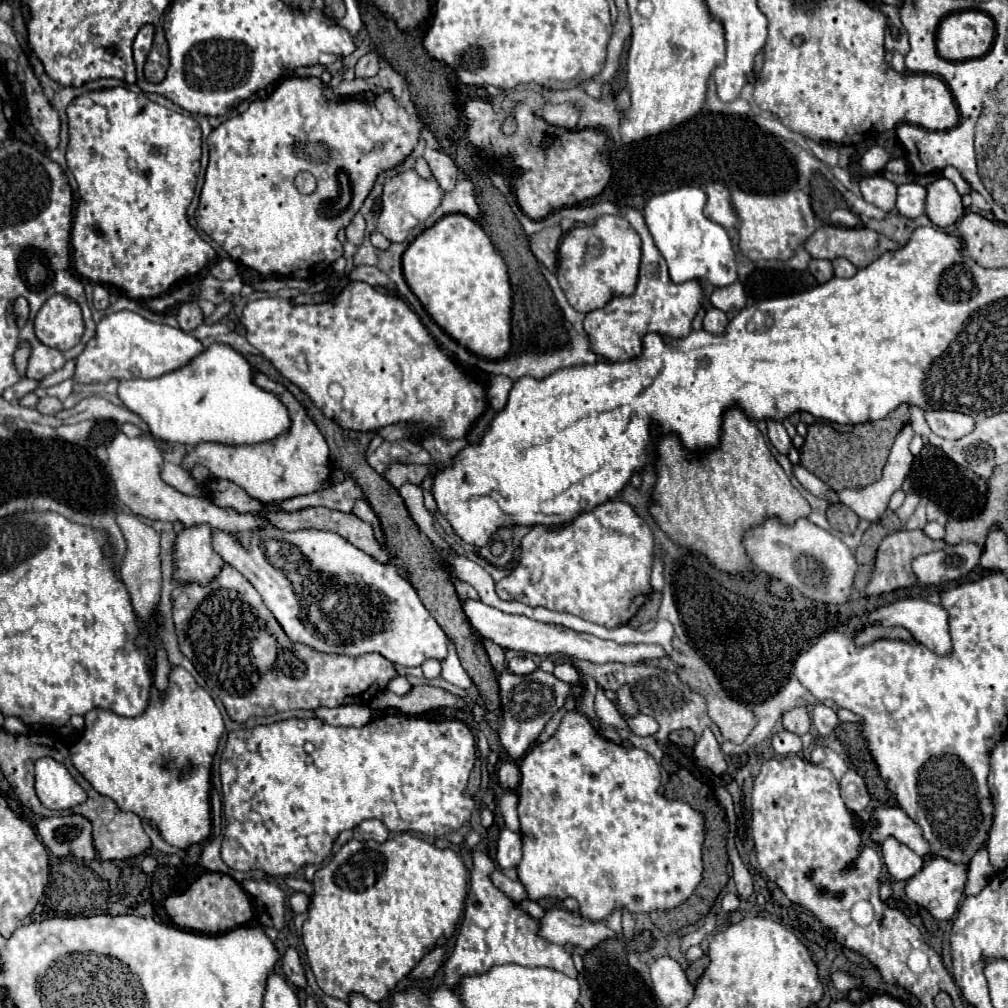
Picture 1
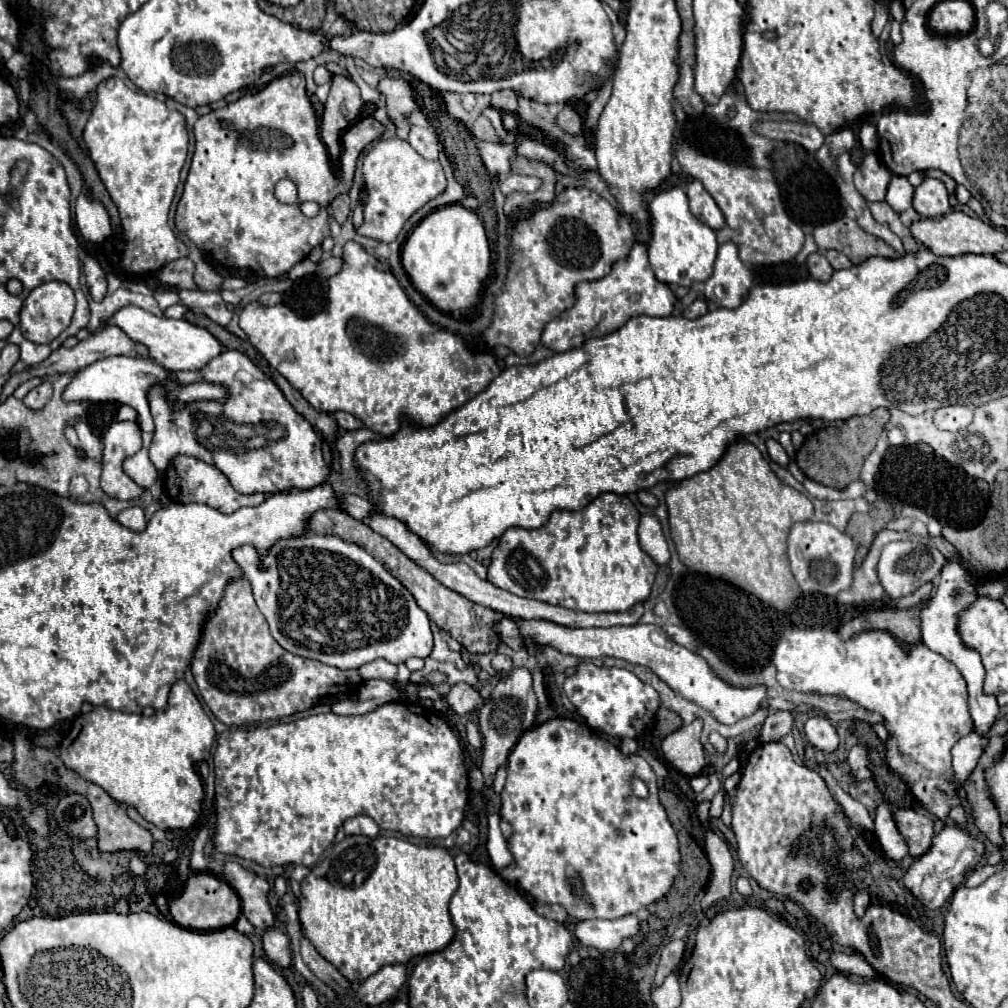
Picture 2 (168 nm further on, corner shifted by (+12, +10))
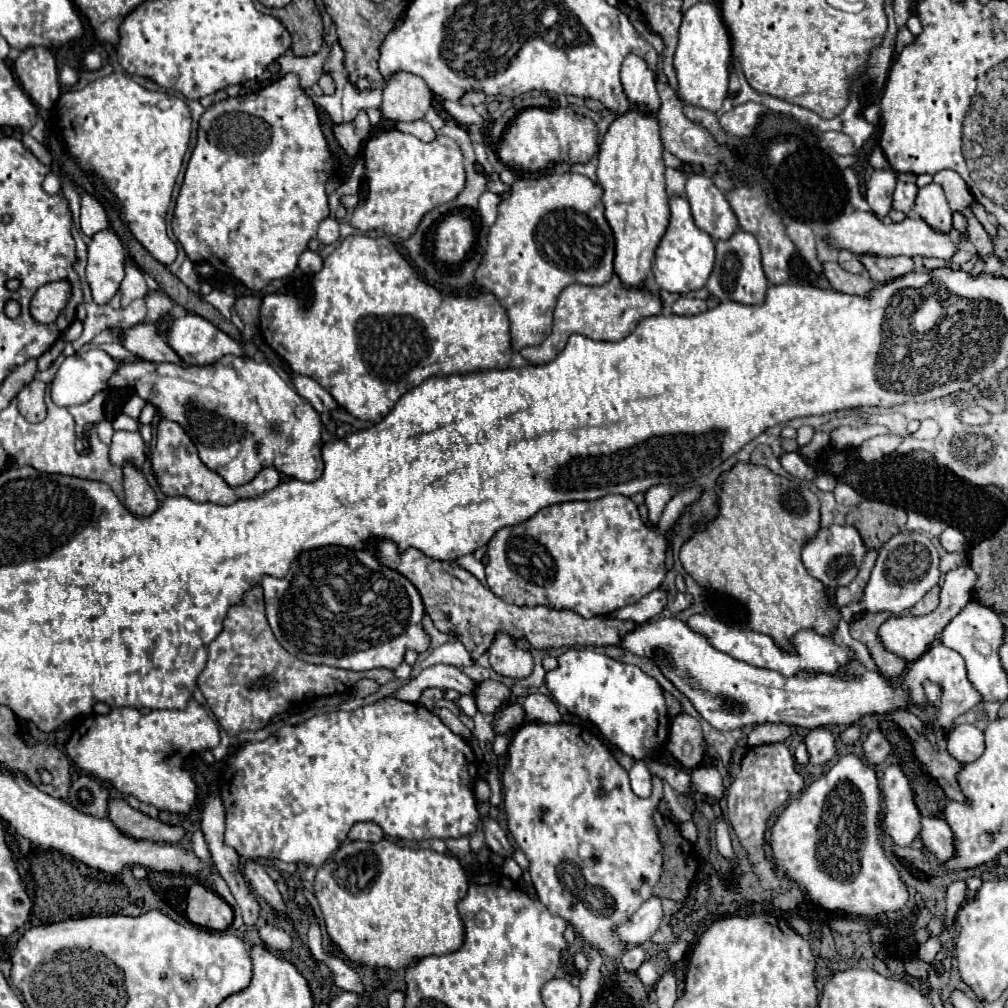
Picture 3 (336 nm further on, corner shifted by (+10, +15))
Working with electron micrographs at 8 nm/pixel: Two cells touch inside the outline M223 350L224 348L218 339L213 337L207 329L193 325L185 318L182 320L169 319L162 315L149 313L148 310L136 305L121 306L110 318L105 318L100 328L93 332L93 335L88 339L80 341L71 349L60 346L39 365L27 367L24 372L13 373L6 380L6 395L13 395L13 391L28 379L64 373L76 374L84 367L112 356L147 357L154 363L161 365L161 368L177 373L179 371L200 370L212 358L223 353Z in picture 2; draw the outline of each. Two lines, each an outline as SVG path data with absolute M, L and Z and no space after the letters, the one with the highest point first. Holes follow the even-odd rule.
M136 305L121 306L110 318L105 318L101 326L111 325L121 329L133 344L141 345L147 352L147 358L161 365L161 368L177 373L202 369L212 358L223 353L223 346L207 331L187 319L169 319L162 315L149 313Z
M111 325L100 326L97 331L93 332L93 335L84 341L80 341L68 349L64 346L60 346L59 349L53 351L47 359L42 361L39 365L32 365L32 367L27 367L24 372L13 373L8 380L6 380L6 395L13 395L13 391L16 390L21 383L28 381L34 377L50 377L52 375L59 374L76 374L78 371L100 361L100 359L105 359L112 356L126 355L129 357L147 357L147 352L145 348L141 345L133 344L129 341L129 337L124 334L121 329L113 327Z

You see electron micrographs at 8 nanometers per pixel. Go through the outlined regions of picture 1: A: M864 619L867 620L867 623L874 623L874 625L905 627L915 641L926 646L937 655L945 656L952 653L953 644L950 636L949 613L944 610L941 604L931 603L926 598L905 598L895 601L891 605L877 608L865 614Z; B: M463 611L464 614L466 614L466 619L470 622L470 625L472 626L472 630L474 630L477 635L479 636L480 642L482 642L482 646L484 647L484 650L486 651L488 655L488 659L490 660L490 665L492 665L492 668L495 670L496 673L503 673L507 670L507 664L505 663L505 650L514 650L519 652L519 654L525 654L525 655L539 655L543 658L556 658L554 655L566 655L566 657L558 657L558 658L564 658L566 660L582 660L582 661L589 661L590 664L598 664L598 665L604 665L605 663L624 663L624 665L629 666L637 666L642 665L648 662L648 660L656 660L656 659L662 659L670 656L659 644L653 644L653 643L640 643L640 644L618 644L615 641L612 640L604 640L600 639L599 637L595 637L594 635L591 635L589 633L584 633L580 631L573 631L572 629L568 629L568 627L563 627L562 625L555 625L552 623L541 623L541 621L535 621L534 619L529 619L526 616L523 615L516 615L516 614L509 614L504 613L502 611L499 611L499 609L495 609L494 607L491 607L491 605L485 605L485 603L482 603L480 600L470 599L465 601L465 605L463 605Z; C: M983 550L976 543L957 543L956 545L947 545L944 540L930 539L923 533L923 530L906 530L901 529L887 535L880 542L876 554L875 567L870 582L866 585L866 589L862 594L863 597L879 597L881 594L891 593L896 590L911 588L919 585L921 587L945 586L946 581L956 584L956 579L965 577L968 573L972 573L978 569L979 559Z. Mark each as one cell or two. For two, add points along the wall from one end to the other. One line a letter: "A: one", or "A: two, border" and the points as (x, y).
A: one
B: two, border (479, 636), (490, 638), (505, 649)
C: two, border (947, 546), (940, 550), (919, 554), (911, 562), (911, 572), (917, 584)

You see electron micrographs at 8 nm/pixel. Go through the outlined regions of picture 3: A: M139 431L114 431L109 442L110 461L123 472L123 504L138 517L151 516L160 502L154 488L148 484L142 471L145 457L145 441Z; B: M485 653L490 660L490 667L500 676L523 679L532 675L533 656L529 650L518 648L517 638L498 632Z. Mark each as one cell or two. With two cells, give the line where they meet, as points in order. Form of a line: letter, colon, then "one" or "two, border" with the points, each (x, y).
A: two, border (120, 466), (129, 459), (141, 467)
B: one

